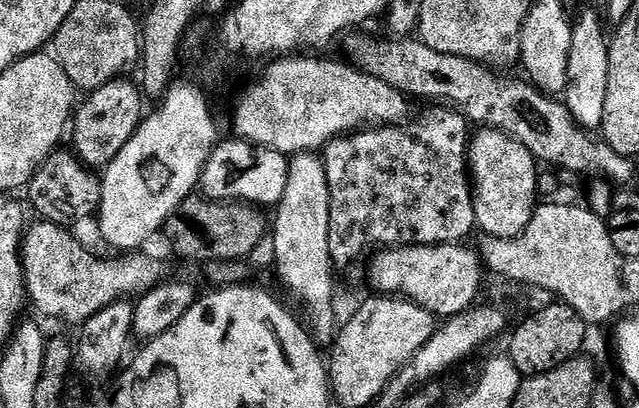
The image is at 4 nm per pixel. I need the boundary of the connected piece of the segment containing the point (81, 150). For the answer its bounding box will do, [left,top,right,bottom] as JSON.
[72,79,144,169]

